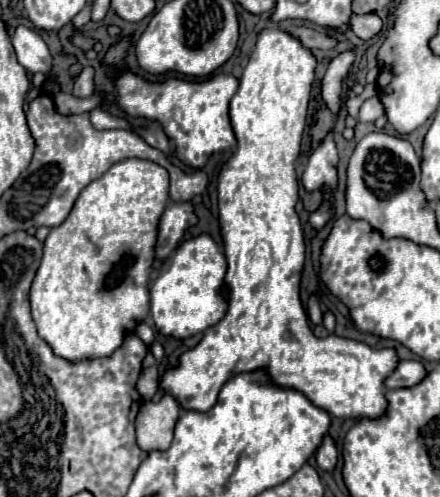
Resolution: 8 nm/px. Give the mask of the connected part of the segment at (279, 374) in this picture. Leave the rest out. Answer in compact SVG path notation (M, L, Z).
M266 29L258 35L256 49L252 51L240 79L240 89L230 101L230 121L238 145L218 175L220 235L228 261L222 297L226 299L228 309L216 325L204 331L200 343L184 351L178 359L178 365L162 375L160 389L152 401L160 401L162 395L170 393L184 411L206 413L214 407L218 393L226 381L244 371L252 373L264 369L274 385L304 393L316 407L328 411L334 417L380 417L386 409L384 379L398 365L394 349L378 351L362 341L344 339L338 335L318 339L308 327L308 315L304 313L298 295L300 271L304 263L304 235L298 213L294 209L298 201L298 177L294 163L300 155L314 67L314 55L304 49L292 35L280 29Z

